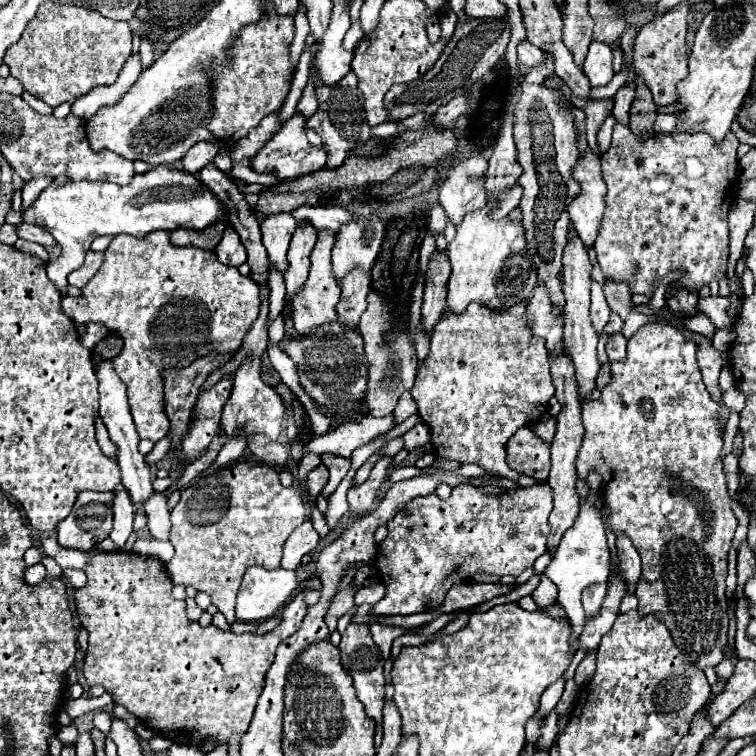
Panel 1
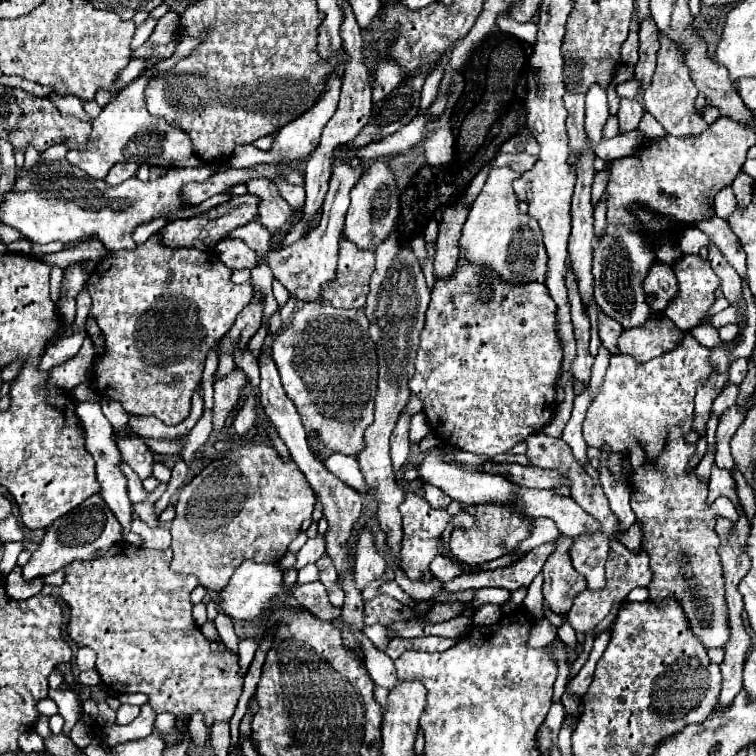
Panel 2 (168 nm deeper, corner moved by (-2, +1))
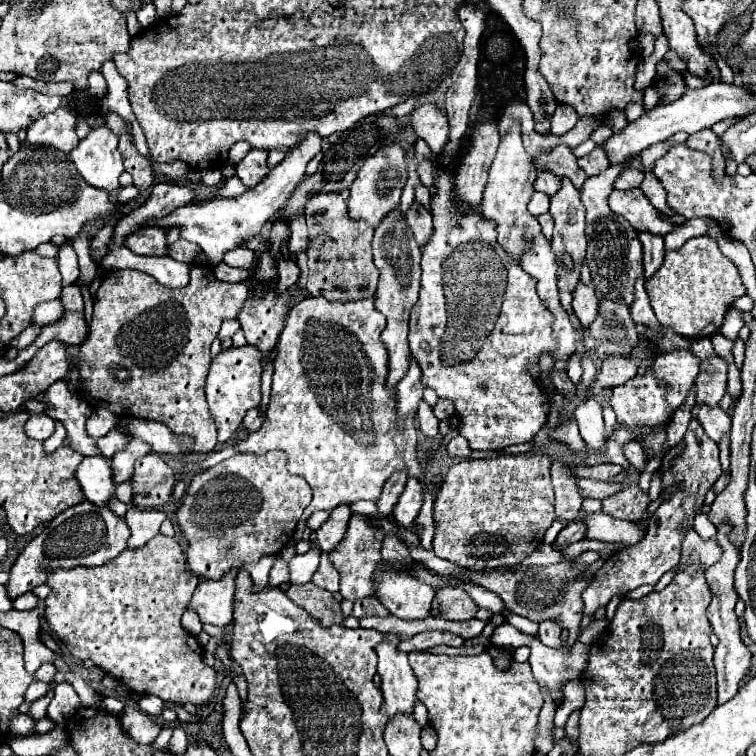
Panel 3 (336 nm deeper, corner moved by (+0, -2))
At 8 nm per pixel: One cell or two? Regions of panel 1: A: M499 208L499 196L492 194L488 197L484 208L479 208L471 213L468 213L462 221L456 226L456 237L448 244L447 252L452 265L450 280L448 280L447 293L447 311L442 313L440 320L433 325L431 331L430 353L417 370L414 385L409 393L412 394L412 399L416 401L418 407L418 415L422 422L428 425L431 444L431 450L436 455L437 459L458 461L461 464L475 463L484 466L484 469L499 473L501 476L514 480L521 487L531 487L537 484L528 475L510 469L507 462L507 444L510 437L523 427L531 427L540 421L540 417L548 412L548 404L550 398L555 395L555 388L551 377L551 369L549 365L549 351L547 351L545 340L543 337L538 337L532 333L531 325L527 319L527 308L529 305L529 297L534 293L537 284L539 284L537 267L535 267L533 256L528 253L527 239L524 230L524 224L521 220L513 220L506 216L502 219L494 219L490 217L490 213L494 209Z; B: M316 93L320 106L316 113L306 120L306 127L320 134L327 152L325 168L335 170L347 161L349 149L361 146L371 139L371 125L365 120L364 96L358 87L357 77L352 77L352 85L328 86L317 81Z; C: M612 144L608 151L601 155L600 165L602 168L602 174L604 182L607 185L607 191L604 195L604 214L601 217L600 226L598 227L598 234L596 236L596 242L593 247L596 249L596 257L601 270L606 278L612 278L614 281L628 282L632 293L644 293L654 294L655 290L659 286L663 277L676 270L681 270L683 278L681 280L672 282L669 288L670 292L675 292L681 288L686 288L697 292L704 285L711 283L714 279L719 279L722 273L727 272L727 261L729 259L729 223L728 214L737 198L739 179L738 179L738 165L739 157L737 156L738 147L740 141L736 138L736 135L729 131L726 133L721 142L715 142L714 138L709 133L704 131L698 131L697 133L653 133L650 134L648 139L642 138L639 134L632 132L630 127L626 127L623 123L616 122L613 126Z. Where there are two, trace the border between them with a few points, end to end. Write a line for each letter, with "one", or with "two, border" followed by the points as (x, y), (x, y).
A: two, border (528, 300), (519, 300), (511, 306), (499, 309), (473, 301), (461, 312), (447, 310)
B: one
C: one

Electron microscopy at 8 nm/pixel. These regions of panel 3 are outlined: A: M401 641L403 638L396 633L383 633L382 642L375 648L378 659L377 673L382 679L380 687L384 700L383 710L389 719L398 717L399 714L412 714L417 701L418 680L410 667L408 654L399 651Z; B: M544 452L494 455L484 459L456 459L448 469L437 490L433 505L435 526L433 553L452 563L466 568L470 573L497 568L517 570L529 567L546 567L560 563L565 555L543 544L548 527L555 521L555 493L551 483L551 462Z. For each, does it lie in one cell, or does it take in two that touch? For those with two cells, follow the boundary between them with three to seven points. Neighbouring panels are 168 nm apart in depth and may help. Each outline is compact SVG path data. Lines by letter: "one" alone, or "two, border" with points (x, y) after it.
A: one
B: two, border (542, 544), (526, 557), (511, 568)

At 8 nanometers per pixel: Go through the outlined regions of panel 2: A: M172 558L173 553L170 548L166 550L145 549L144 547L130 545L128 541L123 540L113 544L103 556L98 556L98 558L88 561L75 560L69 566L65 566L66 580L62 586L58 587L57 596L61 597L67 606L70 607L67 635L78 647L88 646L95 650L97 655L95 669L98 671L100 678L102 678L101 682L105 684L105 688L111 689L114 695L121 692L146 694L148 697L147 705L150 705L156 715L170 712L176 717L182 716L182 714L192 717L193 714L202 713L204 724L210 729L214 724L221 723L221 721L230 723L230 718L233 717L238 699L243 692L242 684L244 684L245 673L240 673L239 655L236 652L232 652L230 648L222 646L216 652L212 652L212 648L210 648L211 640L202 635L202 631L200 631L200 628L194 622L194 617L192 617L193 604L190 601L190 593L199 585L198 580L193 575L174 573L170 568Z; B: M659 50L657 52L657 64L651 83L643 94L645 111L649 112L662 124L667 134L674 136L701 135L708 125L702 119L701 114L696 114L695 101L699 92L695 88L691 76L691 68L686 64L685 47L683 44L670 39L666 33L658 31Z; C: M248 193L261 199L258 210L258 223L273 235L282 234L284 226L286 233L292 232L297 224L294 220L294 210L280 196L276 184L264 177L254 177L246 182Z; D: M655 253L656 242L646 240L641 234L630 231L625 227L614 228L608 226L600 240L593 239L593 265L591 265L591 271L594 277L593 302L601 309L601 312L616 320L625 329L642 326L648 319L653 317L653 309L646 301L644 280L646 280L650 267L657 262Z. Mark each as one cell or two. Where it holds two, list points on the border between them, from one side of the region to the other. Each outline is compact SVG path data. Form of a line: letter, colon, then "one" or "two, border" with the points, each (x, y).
A: one
B: one
C: one
D: one

